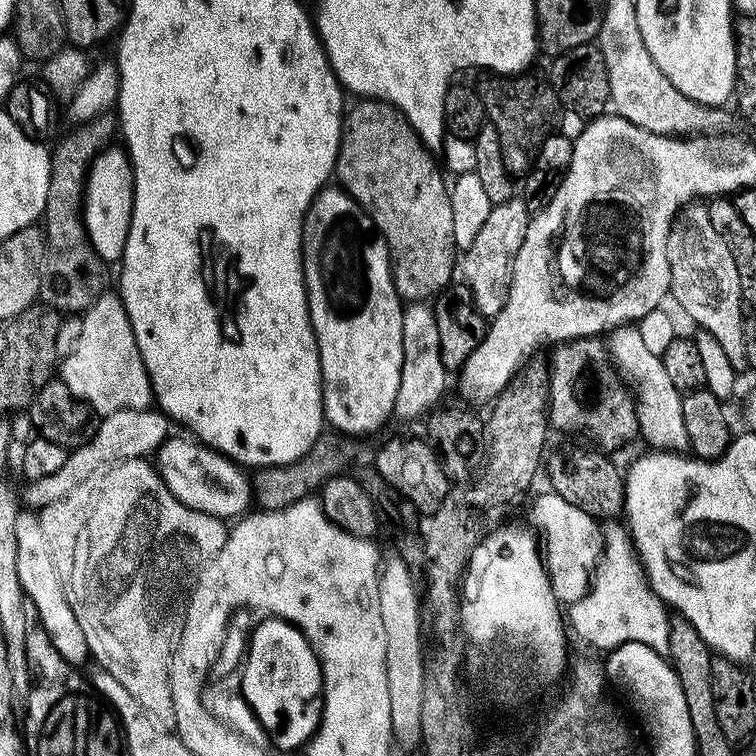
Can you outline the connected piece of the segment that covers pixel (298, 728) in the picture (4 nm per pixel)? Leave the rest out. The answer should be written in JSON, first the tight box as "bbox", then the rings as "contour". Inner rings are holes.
{"bbox":[243,620,319,751],"contour":[[[261,620],[254,635],[249,637],[246,651],[243,693],[259,722],[268,734],[271,745],[282,750],[295,751],[309,740],[319,707],[319,670],[311,655],[310,646],[282,622]]]}

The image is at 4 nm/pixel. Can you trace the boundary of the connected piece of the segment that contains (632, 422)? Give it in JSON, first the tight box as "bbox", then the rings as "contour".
{"bbox":[548,338,640,450],"contour":[[[577,338],[561,343],[553,352],[548,370],[549,425],[560,432],[585,432],[604,450],[636,440],[640,436],[636,399],[617,372],[607,343],[600,338]]]}

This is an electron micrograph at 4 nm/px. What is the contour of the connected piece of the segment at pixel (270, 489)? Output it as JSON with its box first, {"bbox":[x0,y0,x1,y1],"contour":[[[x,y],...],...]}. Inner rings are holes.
{"bbox":[251,430,361,512],"contour":[[[335,430],[325,431],[298,458],[289,464],[265,464],[251,473],[252,498],[257,509],[273,512],[286,510],[286,506],[294,506],[294,502],[307,500],[313,494],[319,493],[325,482],[330,478],[347,473],[348,468],[360,456],[361,441],[357,437]]]}

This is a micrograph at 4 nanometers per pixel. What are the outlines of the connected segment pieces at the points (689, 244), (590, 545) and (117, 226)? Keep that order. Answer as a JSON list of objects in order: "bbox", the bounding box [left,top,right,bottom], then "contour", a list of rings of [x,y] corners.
[{"bbox":[666,203,748,370],"contour":[[[707,203],[685,204],[676,213],[666,238],[666,258],[670,262],[671,299],[676,299],[677,306],[697,324],[697,329],[714,337],[737,370],[743,369],[748,363],[748,337],[744,301],[740,299],[740,275],[730,246],[714,230],[714,222],[710,222]]]},{"bbox":[532,490,604,606],"contour":[[[545,490],[532,504],[532,520],[536,523],[535,531],[542,537],[544,566],[556,599],[564,606],[578,602],[588,592],[600,555],[604,553],[604,534],[597,517],[566,502],[557,492]]]},{"bbox":[84,146,134,261],"contour":[[[109,146],[94,158],[88,171],[88,182],[84,185],[84,225],[94,250],[102,259],[123,261],[133,202],[134,178],[128,153],[123,147]]]}]

